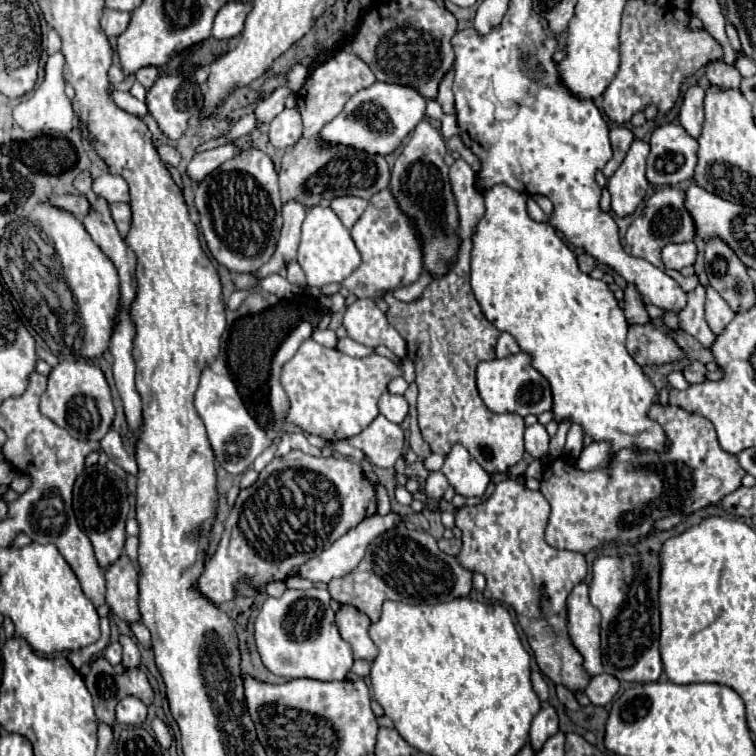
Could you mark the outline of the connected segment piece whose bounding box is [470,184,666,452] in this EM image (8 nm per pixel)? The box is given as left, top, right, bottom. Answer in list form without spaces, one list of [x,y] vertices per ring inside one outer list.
[[[504,184],[484,194],[486,214],[472,234],[472,292],[486,318],[500,330],[510,332],[520,348],[532,356],[532,366],[546,376],[554,396],[554,418],[570,418],[582,424],[586,436],[610,440],[612,452],[634,446],[638,450],[664,450],[666,438],[658,422],[648,418],[656,390],[642,368],[626,350],[626,316],[602,280],[592,280],[578,266],[576,254],[546,222],[536,222],[526,212],[527,194]]]

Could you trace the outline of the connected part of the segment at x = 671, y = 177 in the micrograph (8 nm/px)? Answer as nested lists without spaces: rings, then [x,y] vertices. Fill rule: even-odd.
[[[680,124],[658,126],[650,138],[650,146],[652,146],[652,150],[648,156],[648,166],[646,166],[646,176],[648,176],[650,184],[676,186],[678,182],[692,178],[694,166],[696,166],[698,142],[692,136],[688,136]]]

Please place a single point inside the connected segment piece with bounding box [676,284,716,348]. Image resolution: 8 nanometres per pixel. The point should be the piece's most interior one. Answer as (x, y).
(692, 321)

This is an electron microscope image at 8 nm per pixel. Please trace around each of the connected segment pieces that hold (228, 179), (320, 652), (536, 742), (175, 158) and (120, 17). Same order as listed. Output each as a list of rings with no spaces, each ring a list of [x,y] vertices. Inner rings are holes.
[[[242,150],[236,158],[210,172],[196,190],[196,208],[212,256],[232,274],[254,274],[258,266],[264,266],[274,256],[282,228],[282,200],[278,196],[278,174],[262,150]]]
[[[326,588],[312,590],[286,590],[280,598],[268,598],[254,622],[254,638],[258,654],[264,666],[282,678],[314,678],[314,680],[344,680],[354,658],[350,644],[342,640],[336,622],[334,610],[330,608],[330,592]]]
[[[554,706],[542,708],[534,720],[532,720],[532,730],[530,730],[530,744],[534,750],[540,750],[542,744],[546,742],[548,736],[558,732],[558,712]]]
[[[160,146],[158,154],[160,154],[160,158],[162,158],[164,164],[178,166],[178,162],[180,162],[180,154],[178,154],[178,150],[174,146]]]
[[[104,10],[104,16],[102,16],[100,24],[102,24],[102,30],[106,32],[108,38],[116,38],[130,24],[130,12],[124,12],[124,10]]]

